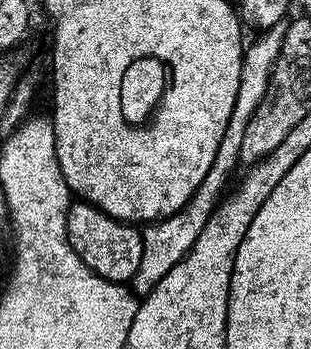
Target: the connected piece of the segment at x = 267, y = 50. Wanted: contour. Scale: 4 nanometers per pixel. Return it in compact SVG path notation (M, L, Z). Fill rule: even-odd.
M283 19L267 30L262 31L252 45L244 49L241 84L238 85L237 100L234 101L233 113L226 125L221 138L221 145L217 148L217 155L213 165L206 173L205 179L198 185L197 192L186 205L175 214L162 218L157 222L148 223L142 229L142 254L137 272L130 281L132 291L141 298L147 297L149 292L157 286L173 270L188 253L194 249L197 237L203 234L205 227L210 225L212 215L218 209L224 195L227 182L234 170L238 169L242 141L245 138L246 125L252 120L257 108L264 99L268 85L271 83L272 70L276 66L277 56L280 55L281 45L284 44L285 32L290 23Z

